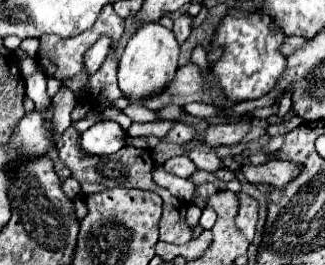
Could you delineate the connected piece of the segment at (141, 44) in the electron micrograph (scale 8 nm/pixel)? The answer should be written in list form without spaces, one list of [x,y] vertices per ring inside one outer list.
[[[161,22],[141,24],[137,32],[133,32],[133,36],[129,38],[119,58],[119,88],[129,100],[161,92],[171,82],[177,70],[177,58],[179,58],[179,42],[175,40],[173,30],[165,28]]]

